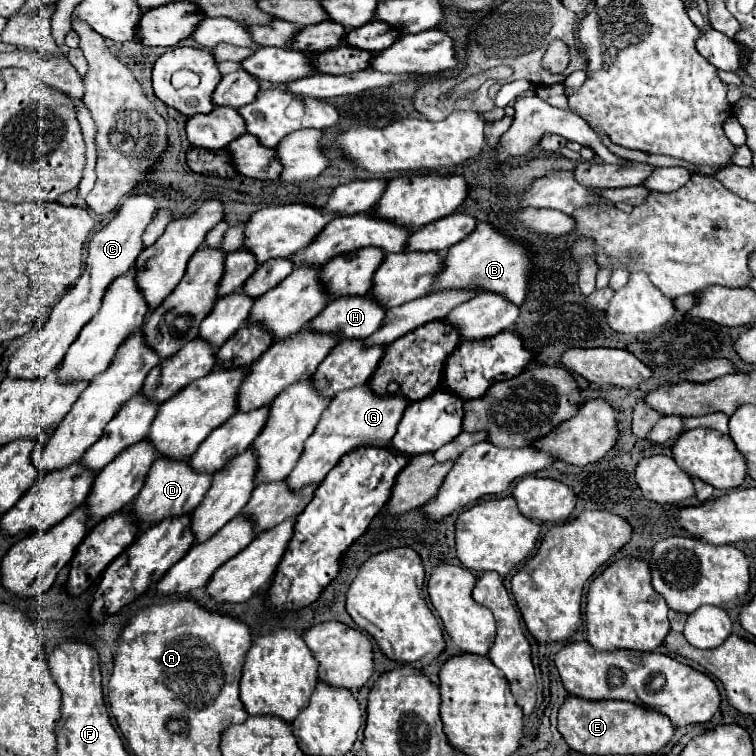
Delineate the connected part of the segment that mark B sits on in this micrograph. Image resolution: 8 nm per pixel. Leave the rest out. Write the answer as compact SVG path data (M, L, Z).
M480 222L470 236L466 236L448 250L442 270L438 272L430 292L470 288L474 292L496 292L502 294L506 300L512 300L512 304L522 304L528 292L530 272L532 256L528 254L526 246L500 234L488 222Z

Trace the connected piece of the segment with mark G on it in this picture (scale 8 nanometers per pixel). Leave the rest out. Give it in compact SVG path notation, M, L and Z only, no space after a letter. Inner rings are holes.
M364 384L346 392L340 392L328 406L330 408L326 408L324 414L320 416L312 436L306 440L304 452L296 468L286 478L288 488L296 492L302 490L304 486L320 484L326 478L326 474L340 462L344 454L362 446L366 448L388 446L392 436L396 434L398 422L404 414L404 408L408 406L408 400L404 400L404 396L376 396L368 390L368 384Z

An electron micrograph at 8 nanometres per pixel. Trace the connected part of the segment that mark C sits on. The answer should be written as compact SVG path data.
M136 194L136 196L128 196L128 200L124 200L122 208L116 212L116 216L110 220L110 224L106 224L100 232L96 232L92 236L90 246L88 246L86 268L84 268L84 274L78 278L76 286L72 290L68 290L64 294L64 298L52 308L50 318L40 328L40 334L28 338L10 358L8 372L6 372L8 378L44 380L48 376L48 372L52 372L54 368L60 366L66 350L78 338L80 330L100 310L102 298L104 298L108 286L112 284L112 280L116 280L116 276L122 276L124 272L128 272L134 266L138 254L142 252L140 238L142 238L146 226L150 224L150 220L154 218L154 214L156 214L156 198L154 196Z

